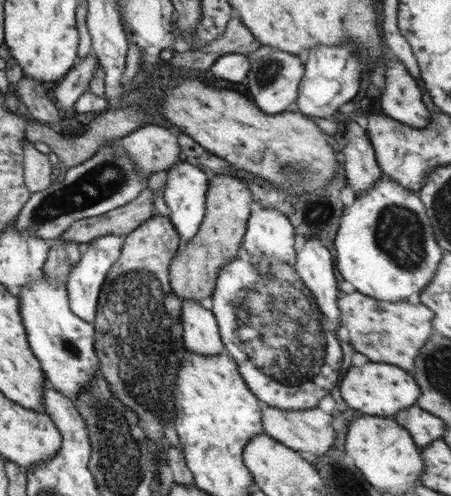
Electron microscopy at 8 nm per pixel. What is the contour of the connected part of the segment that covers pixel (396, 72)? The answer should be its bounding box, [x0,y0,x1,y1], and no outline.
[379,62,431,128]

